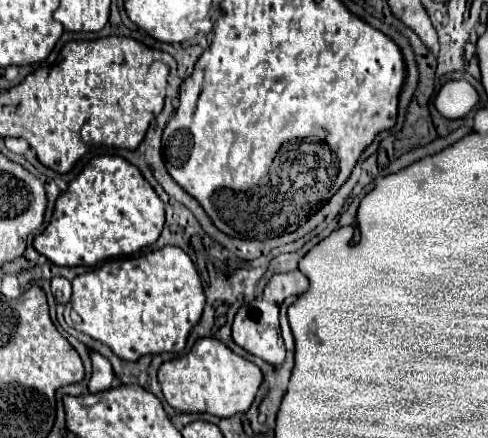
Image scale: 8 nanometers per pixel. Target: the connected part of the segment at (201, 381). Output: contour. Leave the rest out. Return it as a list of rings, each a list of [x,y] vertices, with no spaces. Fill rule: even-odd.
[[[212,337],[198,339],[184,357],[166,361],[158,375],[168,405],[180,413],[210,413],[216,417],[232,417],[246,413],[262,383],[262,371],[248,359],[232,353],[224,343]]]

